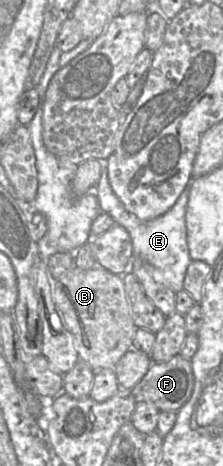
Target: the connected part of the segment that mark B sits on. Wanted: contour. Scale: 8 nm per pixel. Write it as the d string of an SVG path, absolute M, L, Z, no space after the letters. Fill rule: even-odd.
M74 264L54 282L53 301L73 336L80 360L94 371L114 369L122 356L133 348L138 328L131 316L122 275L115 275L100 266L81 269Z

